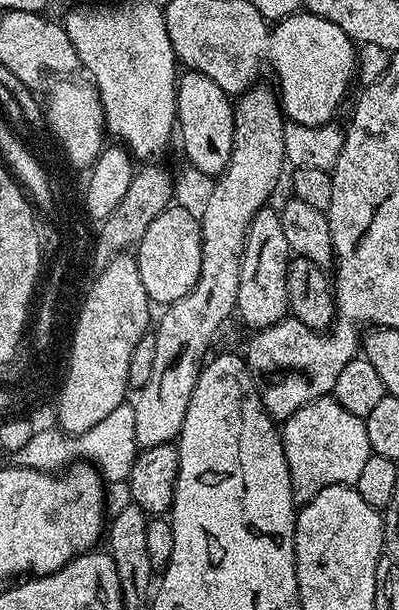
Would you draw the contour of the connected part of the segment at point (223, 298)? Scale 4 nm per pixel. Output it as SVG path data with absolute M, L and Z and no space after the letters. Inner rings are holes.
M263 82L256 83L254 86L247 89L242 96L238 97L233 104L235 110L235 129L233 130L233 146L231 147L231 161L225 166L225 170L217 179L210 185L209 191L206 193L205 199L202 201L203 212L201 211L201 219L199 225L201 226L201 274L197 278L197 282L193 286L193 290L189 290L189 294L185 294L185 298L181 298L177 302L166 305L162 309L163 317L158 320L153 328L153 335L157 342L157 355L153 358L153 374L149 374L149 382L145 382L143 388L138 389L136 400L133 400L133 407L135 409L135 442L140 449L148 448L149 446L161 446L162 444L172 443L178 437L181 426L185 422L185 410L189 410L189 402L193 398L193 390L197 386L197 378L200 372L203 371L203 365L208 359L207 347L215 340L215 335L219 332L219 327L227 320L227 315L236 311L235 303L237 302L237 286L241 282L241 258L245 250L245 238L247 237L247 227L249 222L256 214L264 208L268 203L267 200L271 196L271 191L279 184L279 175L283 172L283 164L287 160L285 148L287 147L287 130L285 127L285 117L283 115L283 106L279 102L279 98L274 87L266 88Z

